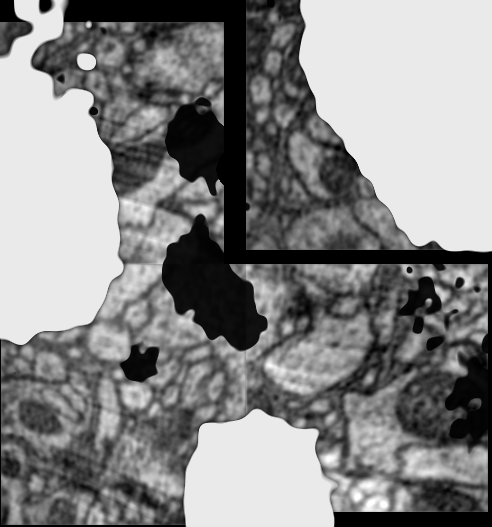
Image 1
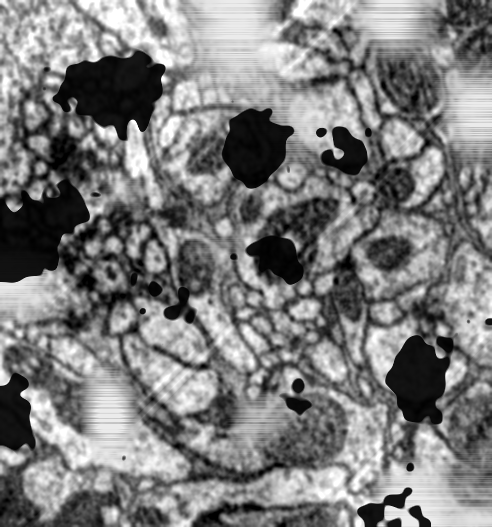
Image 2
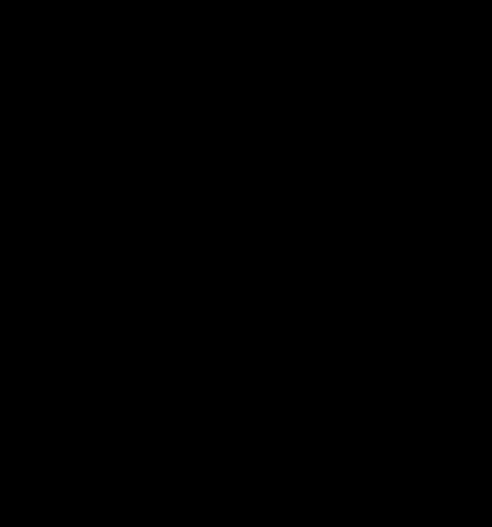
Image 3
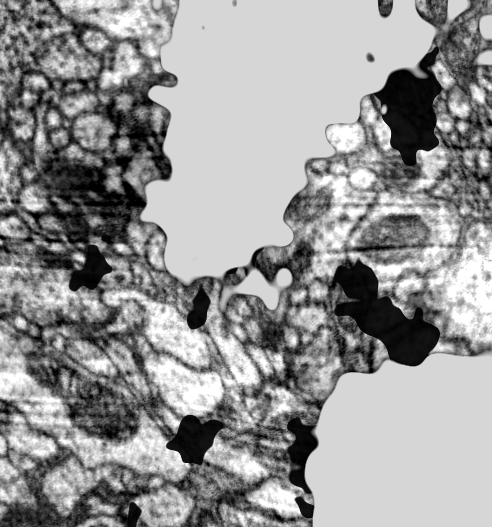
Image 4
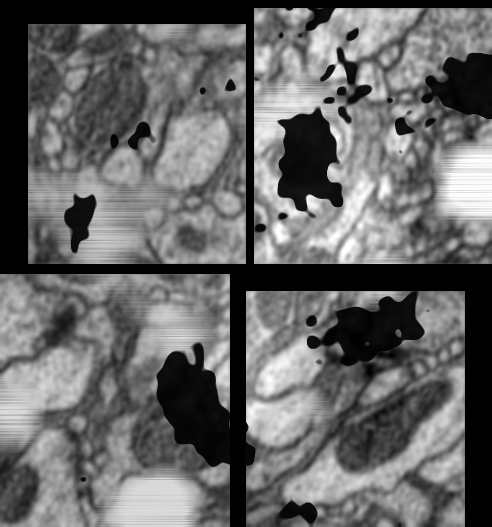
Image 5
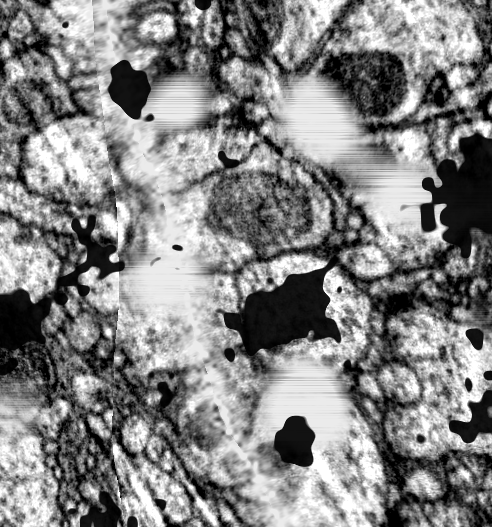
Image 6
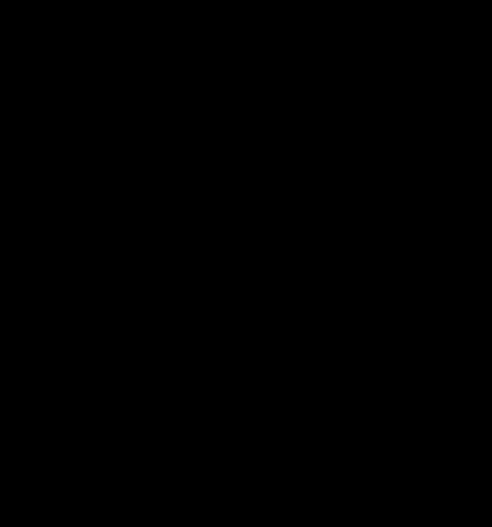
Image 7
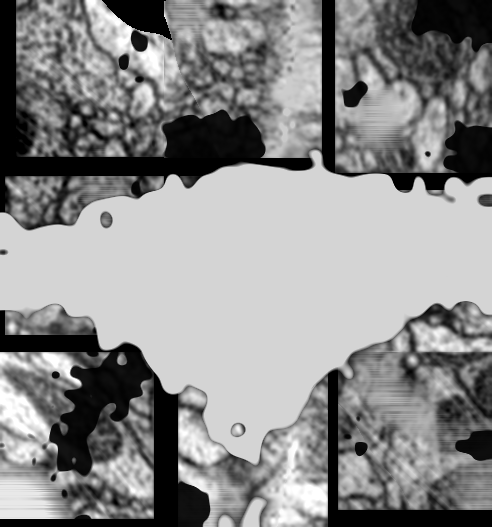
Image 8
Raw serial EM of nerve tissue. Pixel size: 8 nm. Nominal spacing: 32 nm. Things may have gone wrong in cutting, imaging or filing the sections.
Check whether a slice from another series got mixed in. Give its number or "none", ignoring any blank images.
6

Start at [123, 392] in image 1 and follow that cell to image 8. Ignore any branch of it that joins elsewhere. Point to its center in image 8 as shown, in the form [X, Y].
[116, 152]

